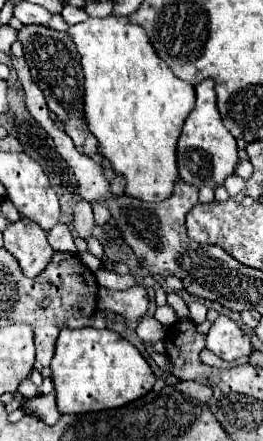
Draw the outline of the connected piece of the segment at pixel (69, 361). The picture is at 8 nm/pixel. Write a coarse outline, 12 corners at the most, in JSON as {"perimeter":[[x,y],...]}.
{"perimeter":[[62,329],[60,413],[122,407],[154,387],[112,329]]}

